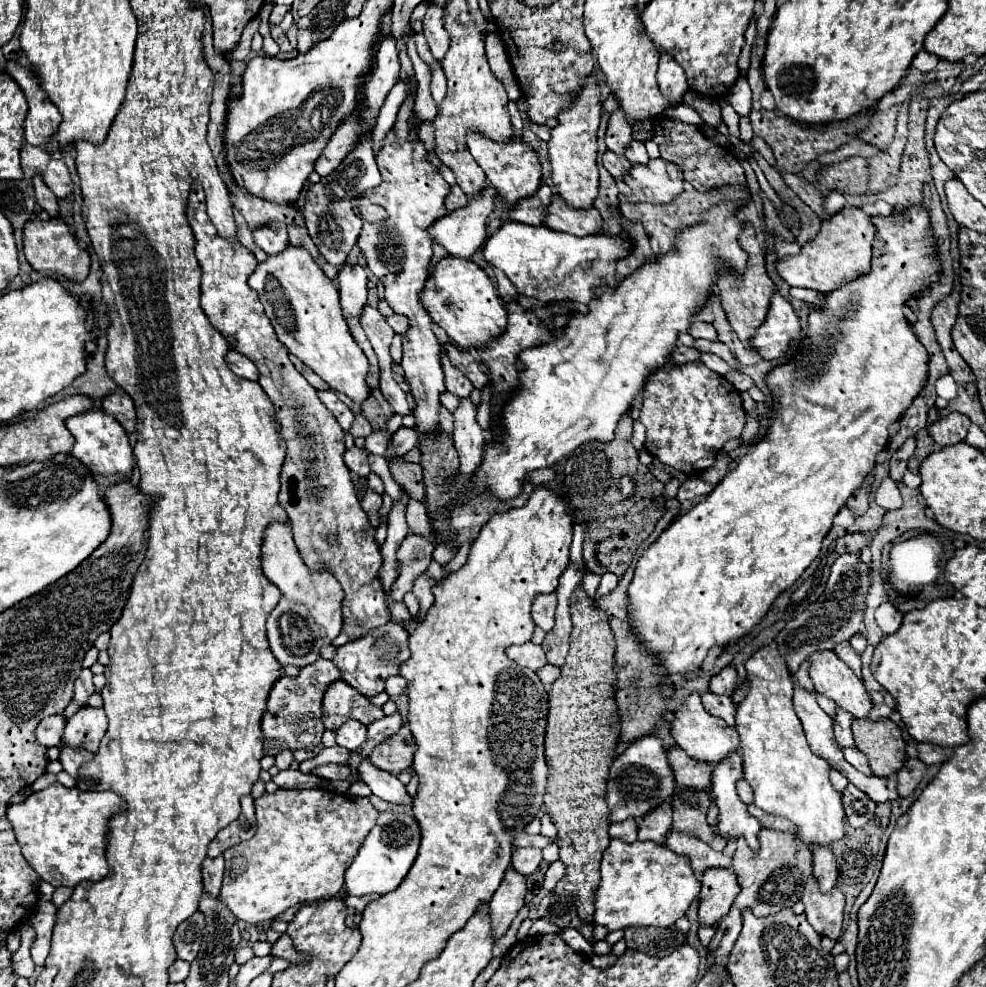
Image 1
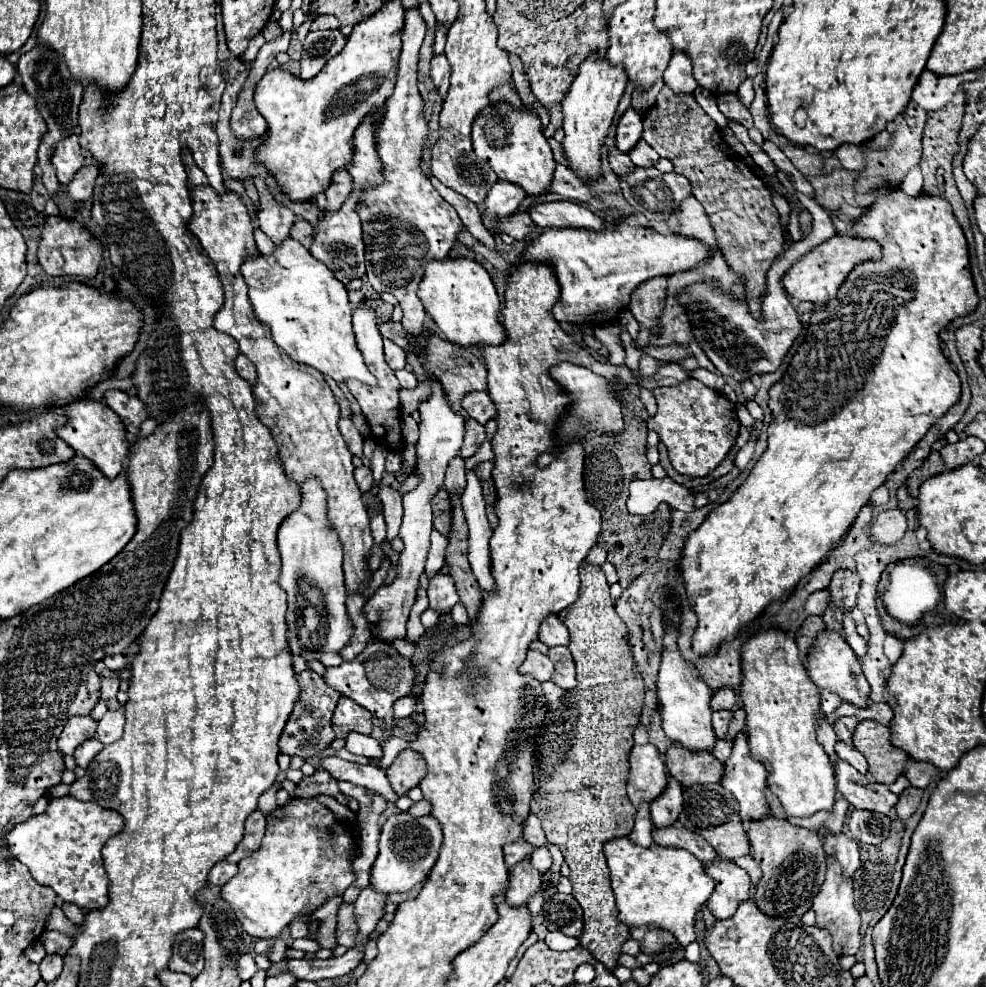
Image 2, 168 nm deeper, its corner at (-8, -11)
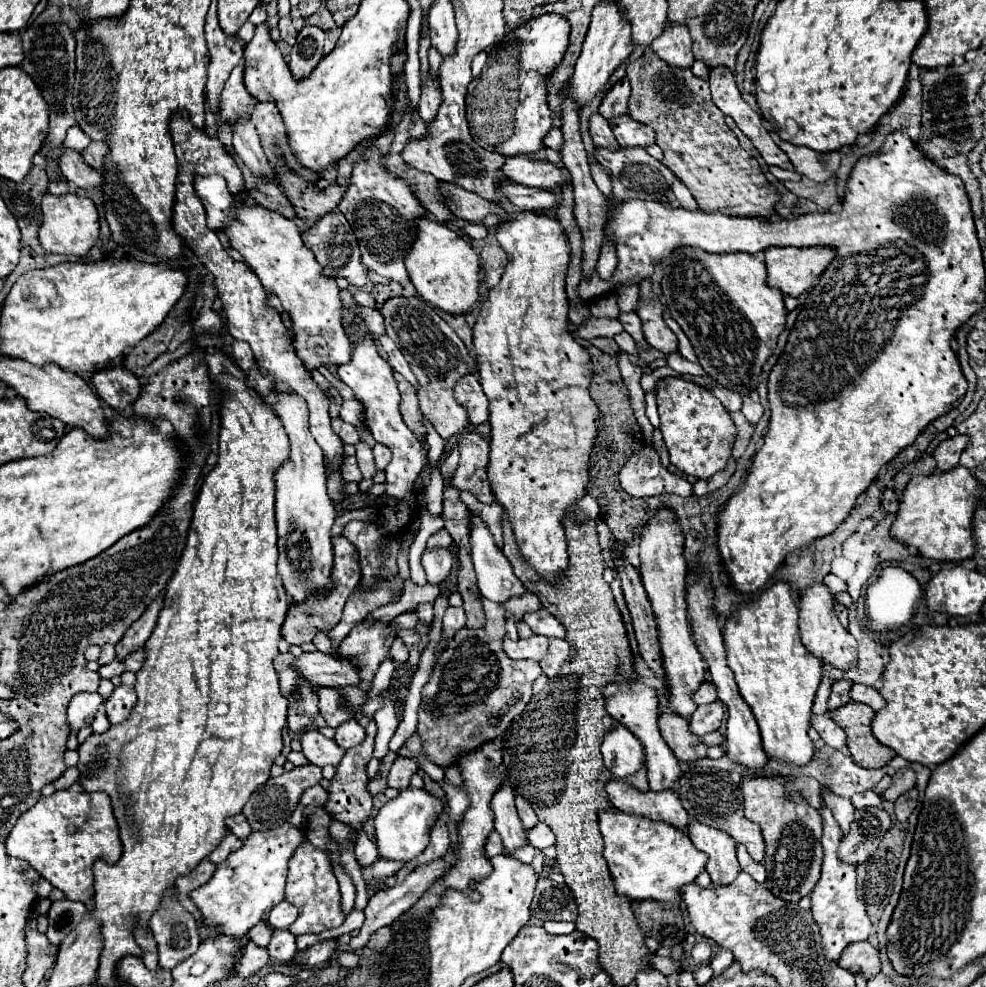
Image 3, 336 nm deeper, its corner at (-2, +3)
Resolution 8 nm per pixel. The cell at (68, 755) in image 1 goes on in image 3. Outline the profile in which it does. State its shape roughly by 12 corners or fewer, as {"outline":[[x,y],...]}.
{"outline":[[102,704],[92,722],[94,732],[104,732],[110,722]]}

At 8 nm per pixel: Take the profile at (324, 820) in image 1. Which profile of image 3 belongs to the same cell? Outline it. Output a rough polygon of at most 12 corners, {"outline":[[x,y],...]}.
{"outline":[[290,824],[250,834],[190,892],[204,926],[242,936],[284,900]]}

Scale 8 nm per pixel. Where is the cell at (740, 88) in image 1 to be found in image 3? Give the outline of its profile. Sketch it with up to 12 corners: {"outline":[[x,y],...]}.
{"outline":[[726,66],[710,72],[712,100],[768,166],[794,170]]}

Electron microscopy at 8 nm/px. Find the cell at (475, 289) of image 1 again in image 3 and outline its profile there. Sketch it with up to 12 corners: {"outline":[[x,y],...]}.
{"outline":[[418,218],[404,264],[448,314],[478,300],[480,260],[446,224]]}

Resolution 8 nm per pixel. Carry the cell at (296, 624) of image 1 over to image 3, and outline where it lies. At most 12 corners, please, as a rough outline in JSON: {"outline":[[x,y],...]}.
{"outline":[[272,390],[290,458],[274,472],[278,574],[324,586],[336,510],[306,400]]}

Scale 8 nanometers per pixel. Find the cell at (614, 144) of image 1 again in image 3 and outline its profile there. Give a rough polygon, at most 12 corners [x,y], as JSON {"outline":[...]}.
{"outline":[[622,78],[604,94],[598,112],[606,120],[628,112],[630,82]]}

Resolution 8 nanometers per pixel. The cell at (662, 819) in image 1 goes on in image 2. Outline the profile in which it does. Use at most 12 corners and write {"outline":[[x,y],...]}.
{"outline":[[670,778],[650,804],[656,828],[672,826],[682,808],[682,786]]}

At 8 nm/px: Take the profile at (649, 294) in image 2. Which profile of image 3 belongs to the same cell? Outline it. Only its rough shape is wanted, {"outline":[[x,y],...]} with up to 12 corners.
{"outline":[[650,280],[640,282],[638,316],[646,342],[664,352],[678,352],[674,332],[664,324]]}

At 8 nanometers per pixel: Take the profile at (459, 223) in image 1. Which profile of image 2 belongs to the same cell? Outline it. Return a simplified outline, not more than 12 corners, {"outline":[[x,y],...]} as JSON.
{"outline":[[498,180],[488,192],[482,224],[494,232],[512,216],[526,192]]}

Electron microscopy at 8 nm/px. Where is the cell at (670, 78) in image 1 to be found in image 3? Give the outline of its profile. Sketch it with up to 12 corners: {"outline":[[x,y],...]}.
{"outline":[[668,22],[650,48],[670,66],[690,68],[692,38]]}

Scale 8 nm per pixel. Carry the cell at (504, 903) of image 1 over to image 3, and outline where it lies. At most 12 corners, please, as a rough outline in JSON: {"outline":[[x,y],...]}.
{"outline":[[504,782],[492,796],[494,828],[508,852],[526,846],[514,790]]}

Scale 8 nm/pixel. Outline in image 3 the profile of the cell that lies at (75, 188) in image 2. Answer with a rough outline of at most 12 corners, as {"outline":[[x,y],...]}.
{"outline":[[90,142],[80,154],[92,168],[102,168],[106,142]]}

